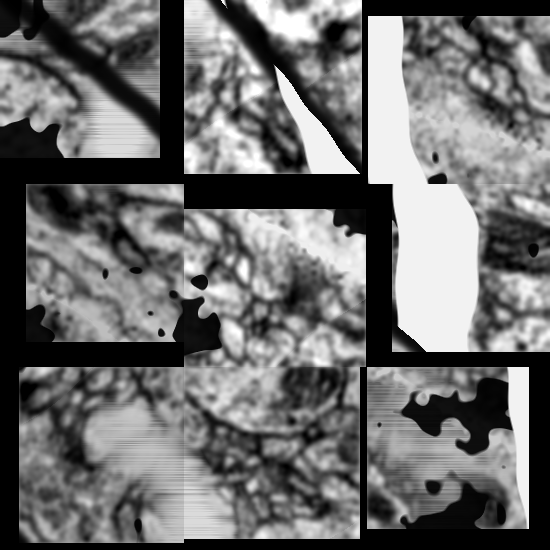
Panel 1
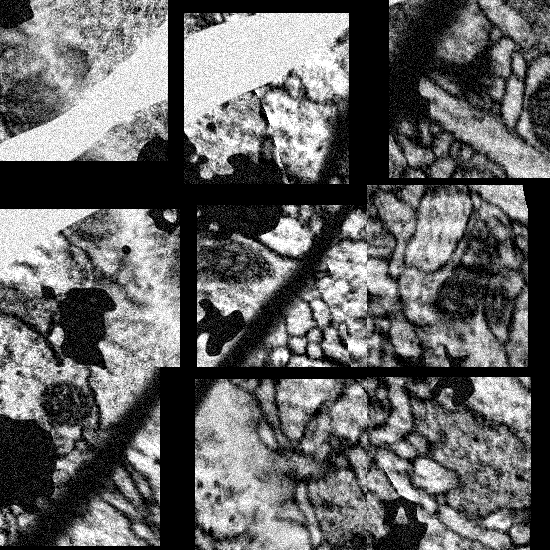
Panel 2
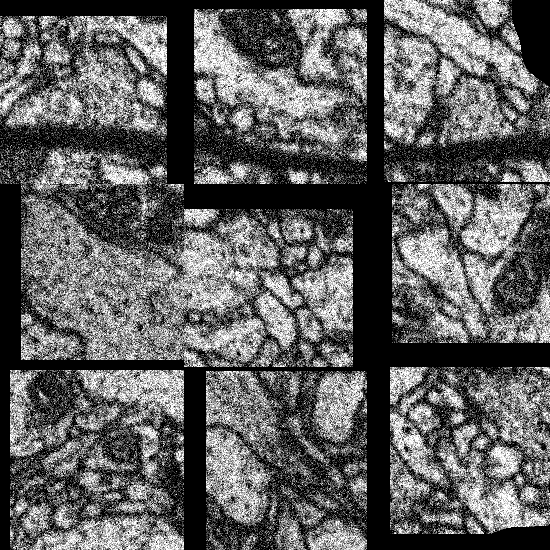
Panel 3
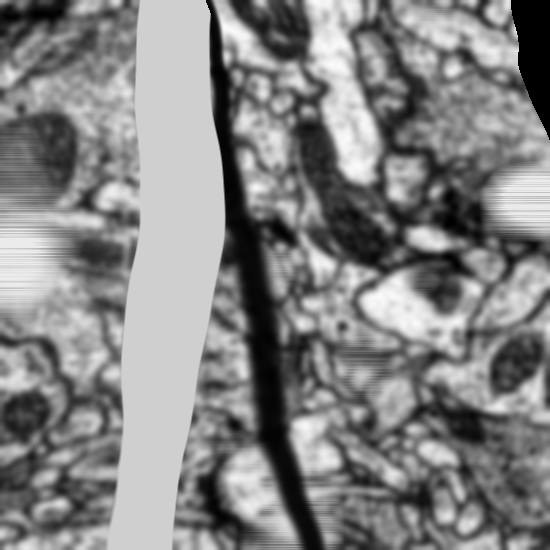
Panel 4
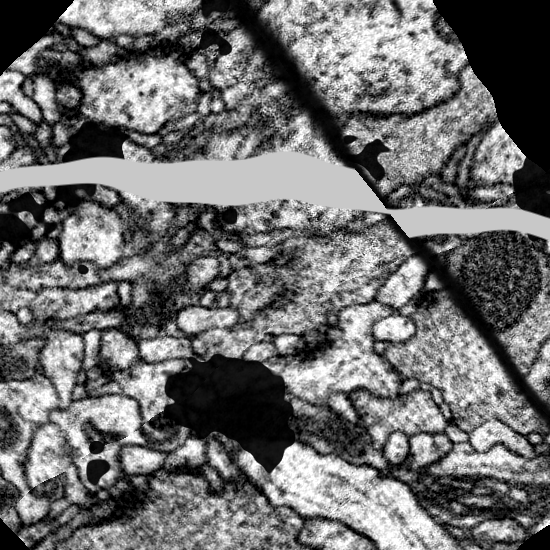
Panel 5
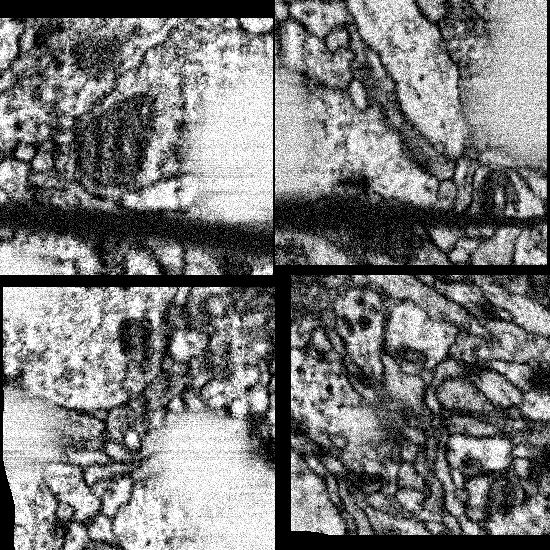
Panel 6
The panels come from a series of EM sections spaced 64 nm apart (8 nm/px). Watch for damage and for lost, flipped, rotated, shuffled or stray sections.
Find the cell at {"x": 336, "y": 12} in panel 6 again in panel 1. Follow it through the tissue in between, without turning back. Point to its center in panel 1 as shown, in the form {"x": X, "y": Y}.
{"x": 40, "y": 267}

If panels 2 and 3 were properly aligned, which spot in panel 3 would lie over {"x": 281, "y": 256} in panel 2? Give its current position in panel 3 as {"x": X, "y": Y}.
{"x": 197, "y": 228}

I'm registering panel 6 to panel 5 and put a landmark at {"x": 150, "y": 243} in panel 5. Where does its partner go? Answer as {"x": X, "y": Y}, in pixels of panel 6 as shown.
{"x": 380, "y": 294}

